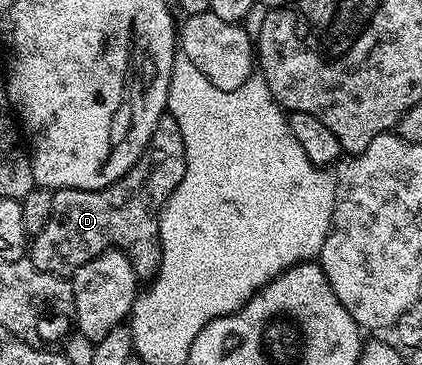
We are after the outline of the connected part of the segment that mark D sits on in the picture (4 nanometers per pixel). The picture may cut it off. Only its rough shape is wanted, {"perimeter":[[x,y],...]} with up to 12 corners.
{"perimeter":[[179,121],[98,191],[53,191],[35,269],[72,276],[118,247],[138,280],[161,264],[161,210],[183,181]]}

